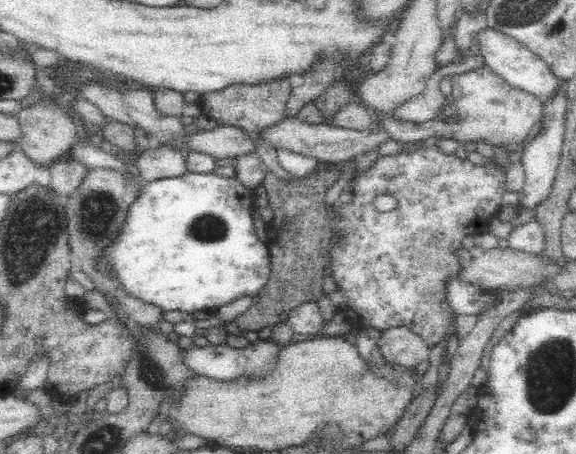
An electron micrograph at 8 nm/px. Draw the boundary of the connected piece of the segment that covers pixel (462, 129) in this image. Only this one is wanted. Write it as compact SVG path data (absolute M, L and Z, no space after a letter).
M484 65L478 67L478 69L472 69L472 71L464 71L464 73L458 73L451 76L451 83L453 88L452 97L454 104L458 110L457 117L458 123L414 123L410 121L402 121L395 117L382 117L387 129L392 132L392 139L403 143L414 144L428 139L429 137L440 137L454 139L459 144L464 143L483 143L492 149L504 149L508 153L512 161L520 161L524 159L524 153L530 145L530 135L532 135L532 129L542 122L546 107L542 101L538 98L526 94L514 87L511 87L500 75L497 75L490 67Z

